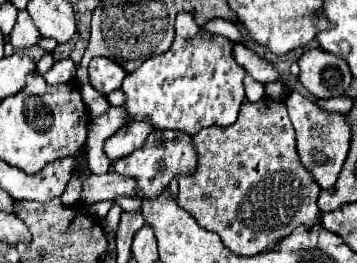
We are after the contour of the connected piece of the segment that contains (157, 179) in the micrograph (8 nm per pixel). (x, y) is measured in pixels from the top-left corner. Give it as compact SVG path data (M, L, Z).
M155 130L149 134L145 144L135 150L129 156L123 156L121 160L113 160L113 170L131 178L137 178L141 182L141 190L147 196L157 196L173 176L183 176L195 170L197 164L197 154L193 152L191 136L185 132L173 132L173 130Z

